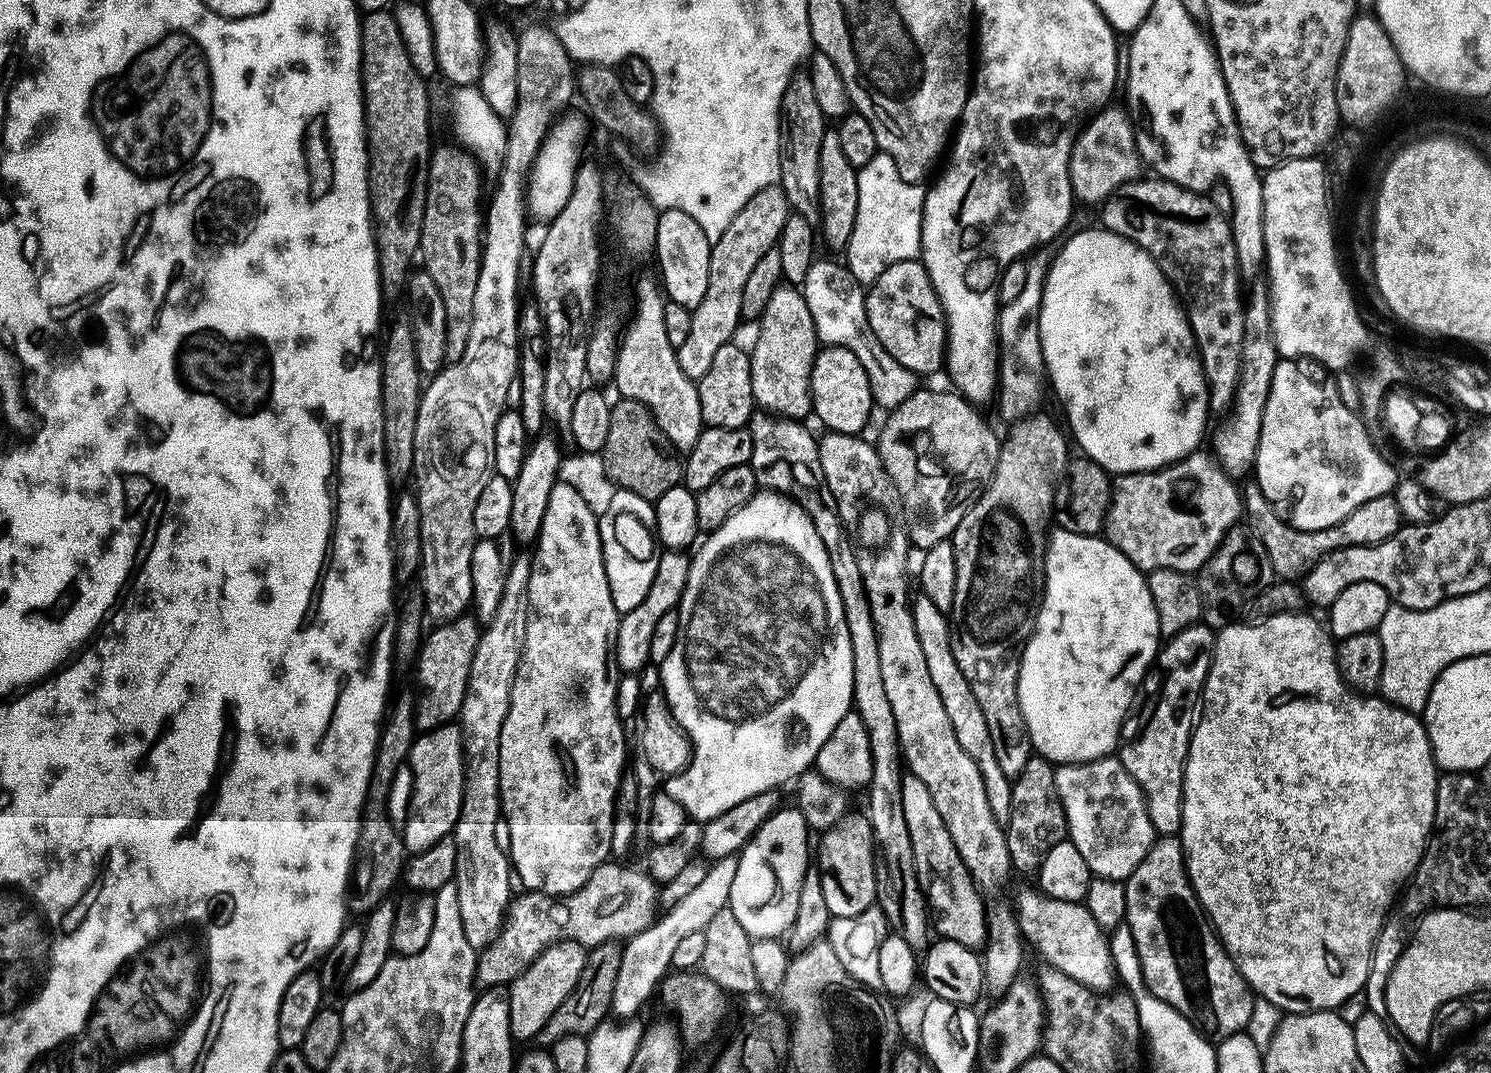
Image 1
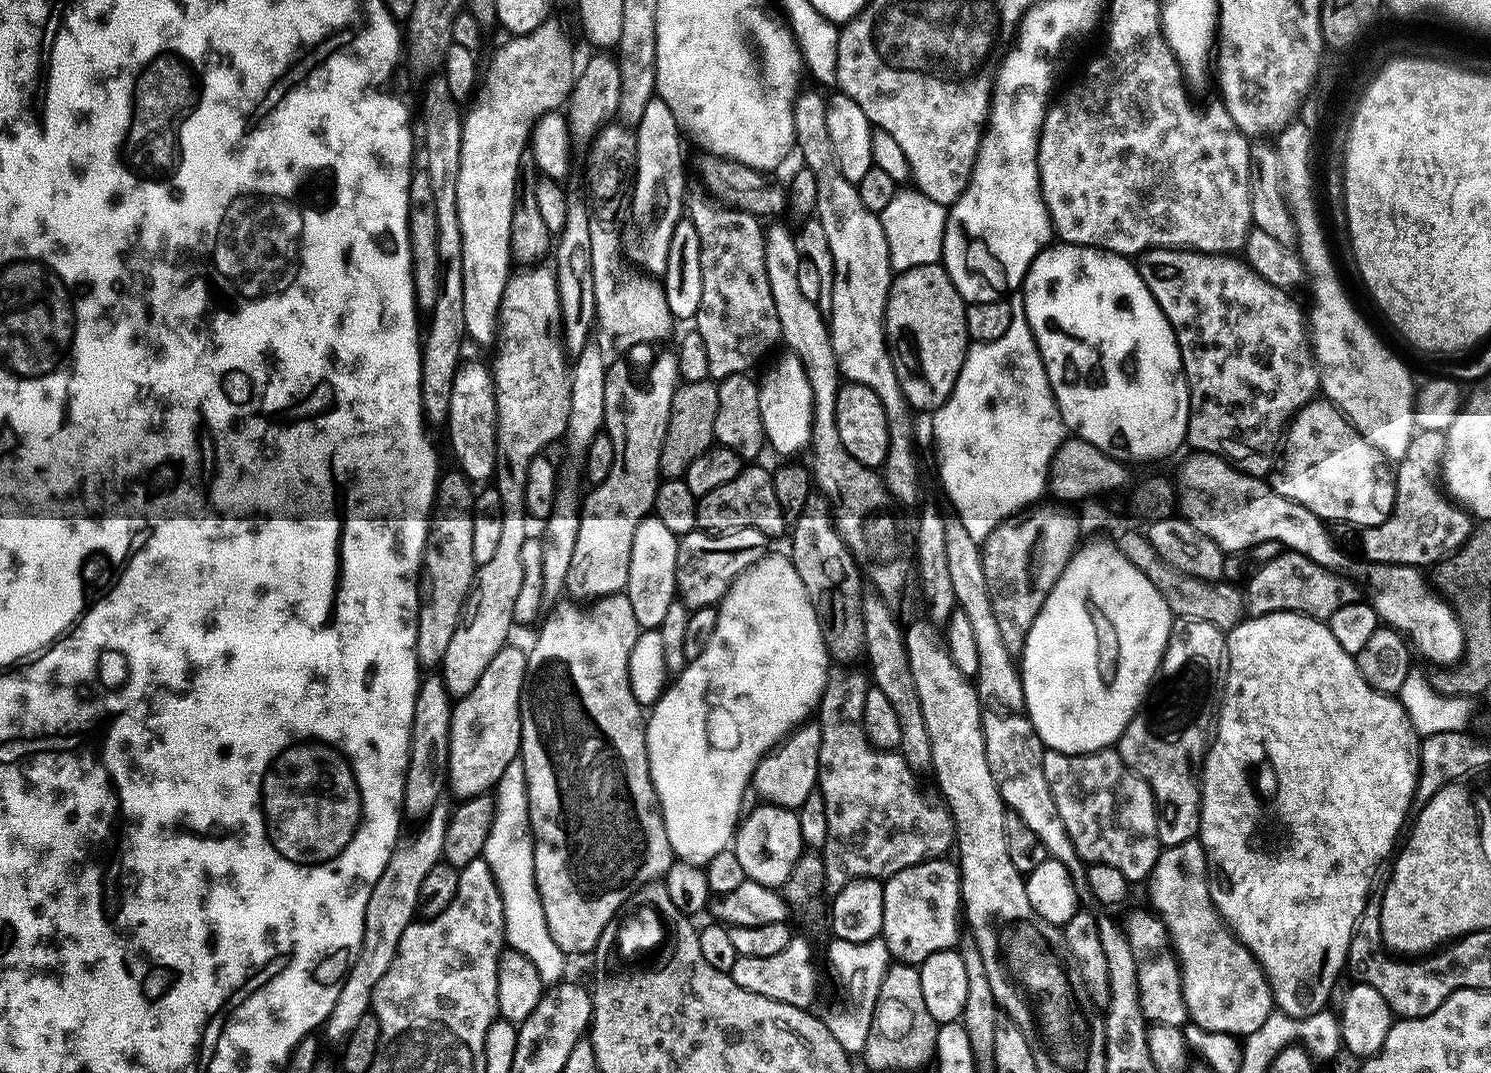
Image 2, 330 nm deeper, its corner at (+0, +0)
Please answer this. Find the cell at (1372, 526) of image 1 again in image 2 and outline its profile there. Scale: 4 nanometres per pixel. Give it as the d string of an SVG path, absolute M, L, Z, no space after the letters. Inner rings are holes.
M1434 430L1417 431L1406 454L1395 465L1396 497L1392 513L1378 526L1360 528L1360 552L1372 564L1421 566L1436 564L1443 556L1451 557L1463 548L1472 535L1474 520L1455 506L1438 485L1438 469L1444 450L1444 438Z

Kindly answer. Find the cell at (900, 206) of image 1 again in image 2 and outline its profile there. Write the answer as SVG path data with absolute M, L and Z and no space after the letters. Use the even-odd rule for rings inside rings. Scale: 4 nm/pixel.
M898 190L894 198L878 215L882 226L882 240L888 249L888 261L893 273L899 274L914 266L941 263L944 254L944 224L948 221L945 205L926 198L918 190Z

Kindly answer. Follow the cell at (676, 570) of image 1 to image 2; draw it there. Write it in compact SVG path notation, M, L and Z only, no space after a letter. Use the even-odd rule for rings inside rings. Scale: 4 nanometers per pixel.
M753 528L723 534L697 530L679 537L676 549L676 594L679 603L689 610L719 605L728 587L751 564L766 555L767 548L764 547L767 544L770 544L769 537Z

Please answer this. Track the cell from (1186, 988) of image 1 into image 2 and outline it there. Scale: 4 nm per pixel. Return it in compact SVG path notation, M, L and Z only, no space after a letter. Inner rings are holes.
M1199 839L1187 840L1178 846L1161 851L1152 874L1146 881L1151 911L1164 923L1163 931L1170 941L1176 963L1180 968L1180 986L1189 1021L1206 1032L1225 1032L1237 1038L1250 1035L1274 1011L1272 990L1264 979L1264 972L1241 940L1236 939L1231 928L1220 919L1208 893L1208 859Z

